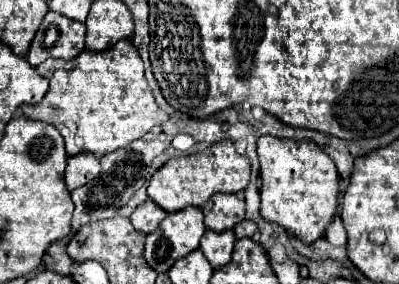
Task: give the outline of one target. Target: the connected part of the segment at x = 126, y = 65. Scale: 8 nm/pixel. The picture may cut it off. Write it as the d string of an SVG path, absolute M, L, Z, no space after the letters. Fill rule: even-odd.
M121 40L105 52L83 50L73 60L45 60L37 66L37 72L41 72L41 76L49 80L49 90L41 104L25 104L21 106L21 110L27 118L53 124L61 132L65 140L65 150L71 156L79 152L93 152L95 156L115 152L117 148L125 148L131 142L143 138L153 126L165 124L169 120L169 116L157 106L143 74L143 60L129 40Z

